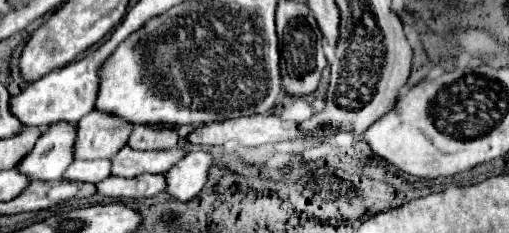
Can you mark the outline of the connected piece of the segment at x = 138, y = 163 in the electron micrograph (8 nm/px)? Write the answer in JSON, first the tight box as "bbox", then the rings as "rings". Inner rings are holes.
{"bbox":[112,146,186,178],"rings":[[[124,146],[112,160],[112,174],[124,178],[134,178],[144,172],[162,174],[170,170],[170,166],[174,166],[174,162],[178,162],[178,158],[182,156],[186,156],[186,152],[180,148],[160,152],[138,152],[130,150],[130,146]]]}

